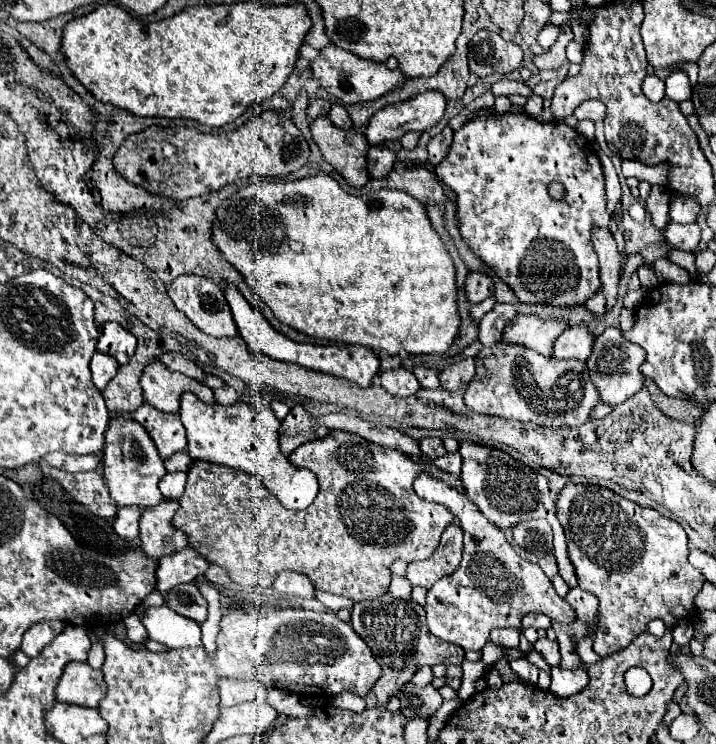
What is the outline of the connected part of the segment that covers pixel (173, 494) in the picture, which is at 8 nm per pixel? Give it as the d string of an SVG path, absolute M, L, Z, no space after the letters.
M173 472L173 474L165 474L163 480L159 482L159 488L161 488L161 494L165 498L181 498L183 490L185 490L185 472Z

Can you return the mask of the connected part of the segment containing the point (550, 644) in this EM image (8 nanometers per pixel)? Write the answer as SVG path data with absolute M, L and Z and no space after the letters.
M539 638L533 646L549 666L559 666L561 662L561 656L559 656L559 646L555 640L549 640L549 638Z

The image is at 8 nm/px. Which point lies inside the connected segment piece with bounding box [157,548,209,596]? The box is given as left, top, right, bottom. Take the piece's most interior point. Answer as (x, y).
(184, 566)

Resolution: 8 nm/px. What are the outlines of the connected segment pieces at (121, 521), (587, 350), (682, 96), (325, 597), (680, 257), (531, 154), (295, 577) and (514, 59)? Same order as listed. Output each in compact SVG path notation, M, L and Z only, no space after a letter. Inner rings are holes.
M131 506L119 508L113 520L115 532L125 540L137 540L139 538L139 516L141 516L141 508L131 508Z
M573 326L567 332L563 332L557 340L555 340L555 358L579 358L579 360L587 360L587 356L591 356L591 348L593 348L595 336L593 332L585 326Z
M673 72L665 80L665 96L679 104L685 100L691 100L691 84L685 72Z
M317 592L317 600L319 602L323 602L329 610L333 610L333 612L337 612L337 610L341 610L341 608L349 608L351 610L351 606L353 606L353 602L349 600L349 598L343 598L343 596L335 596L335 594L327 594L327 592Z
M671 250L669 252L669 260L679 264L681 268L685 268L689 274L697 274L695 272L695 256L693 252L683 252L683 250Z
M525 112L481 116L469 120L455 132L449 154L435 168L435 174L457 194L459 230L463 240L513 288L519 302L575 306L583 304L601 288L591 228L593 224L609 226L611 216L605 212L607 200L601 162L591 142L575 128L569 128L563 122L539 122ZM551 182L561 182L565 186L565 204L551 200L547 192Z
M299 572L279 574L273 588L277 588L277 592L281 592L281 594L293 594L293 596L301 596L301 598L315 598L315 586L311 584L311 578L299 574Z
M481 30L469 42L469 68L479 78L493 74L493 68L499 74L511 74L521 68L523 52L517 44L503 40L499 34Z

